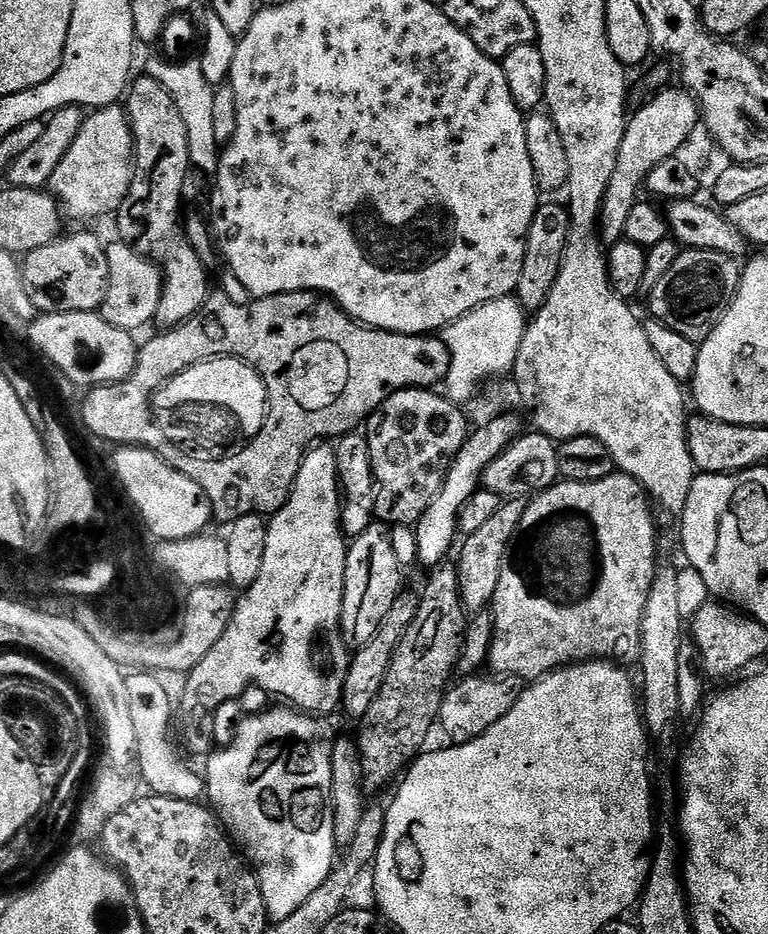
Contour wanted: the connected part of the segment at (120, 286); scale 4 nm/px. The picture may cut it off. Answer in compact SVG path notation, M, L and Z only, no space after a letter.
M123 242L107 245L108 261L110 262L110 278L106 298L98 311L110 326L118 326L122 330L136 334L139 328L144 328L155 321L158 314L158 302L164 289L164 273L159 264L140 255L135 248Z

